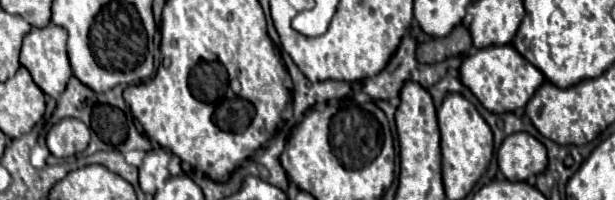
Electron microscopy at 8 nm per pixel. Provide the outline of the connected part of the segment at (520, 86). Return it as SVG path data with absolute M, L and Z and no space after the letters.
M500 45L478 49L474 55L468 55L460 67L460 81L490 113L508 113L526 107L538 85L544 83L544 75L512 45Z

